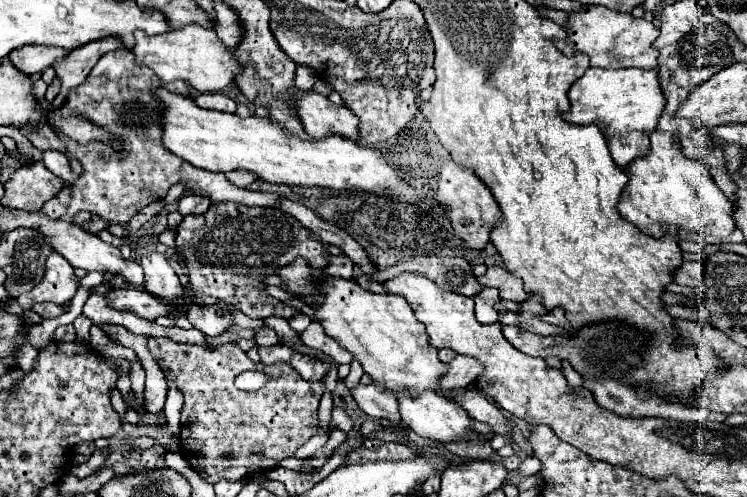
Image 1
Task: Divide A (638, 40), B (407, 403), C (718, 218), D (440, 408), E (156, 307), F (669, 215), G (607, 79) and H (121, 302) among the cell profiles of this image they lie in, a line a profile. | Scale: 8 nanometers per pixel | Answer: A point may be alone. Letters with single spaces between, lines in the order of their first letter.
A
B D
C F
E H
G

